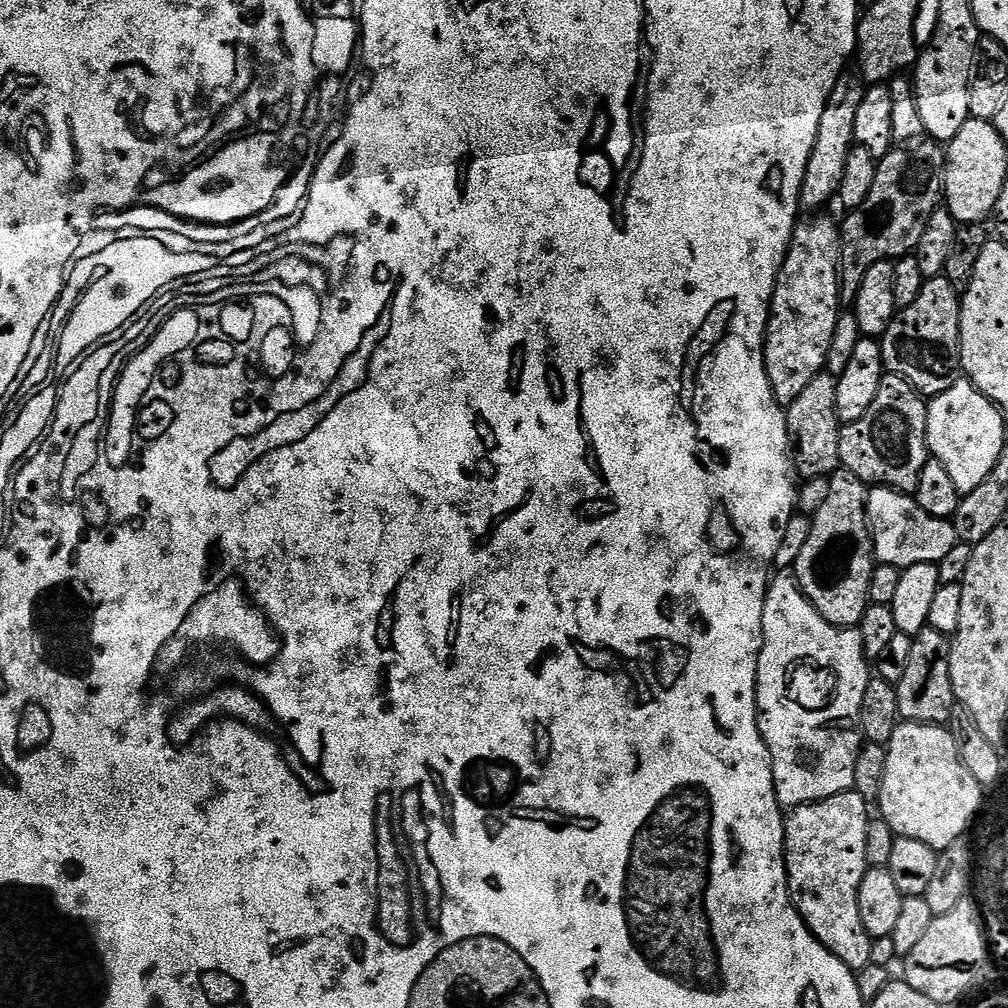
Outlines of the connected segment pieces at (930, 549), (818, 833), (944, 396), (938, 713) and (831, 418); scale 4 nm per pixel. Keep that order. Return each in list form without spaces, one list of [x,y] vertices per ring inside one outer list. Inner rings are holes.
[[[876,486],[868,493],[868,526],[872,533],[872,550],[875,559],[882,564],[889,564],[898,569],[909,568],[910,566],[918,566],[919,564],[939,564],[942,558],[946,558],[946,554],[950,554],[950,550],[954,550],[954,546],[958,543],[956,539],[956,525],[951,519],[942,516],[931,516],[926,510],[920,508],[920,504],[911,495],[901,494],[894,488],[885,488],[883,486]]]
[[[853,790],[834,794],[819,800],[817,804],[804,804],[791,809],[784,822],[784,865],[788,871],[788,893],[792,896],[792,905],[818,943],[826,946],[826,950],[830,950],[830,954],[851,968],[853,973],[872,963],[870,950],[873,939],[866,934],[862,914],[858,914],[858,886],[862,886],[862,878],[870,867],[866,858],[866,830],[870,819],[868,808],[869,801]]]
[[[967,378],[957,379],[950,390],[931,397],[928,406],[928,450],[931,459],[942,462],[961,497],[969,496],[994,470],[1002,450],[1006,418]]]
[[[926,627],[912,637],[910,659],[902,677],[896,685],[898,710],[901,721],[909,724],[947,725],[952,718],[956,703],[954,686],[950,682],[950,654],[952,641],[938,630]]]
[[[822,371],[816,375],[814,382],[794,398],[794,402],[787,405],[786,419],[788,421],[788,446],[792,457],[793,469],[801,477],[805,476],[808,480],[816,480],[819,476],[823,478],[831,477],[832,473],[841,467],[840,462],[840,430],[841,423],[838,418],[838,386],[836,385],[837,377],[832,376],[829,372]]]

